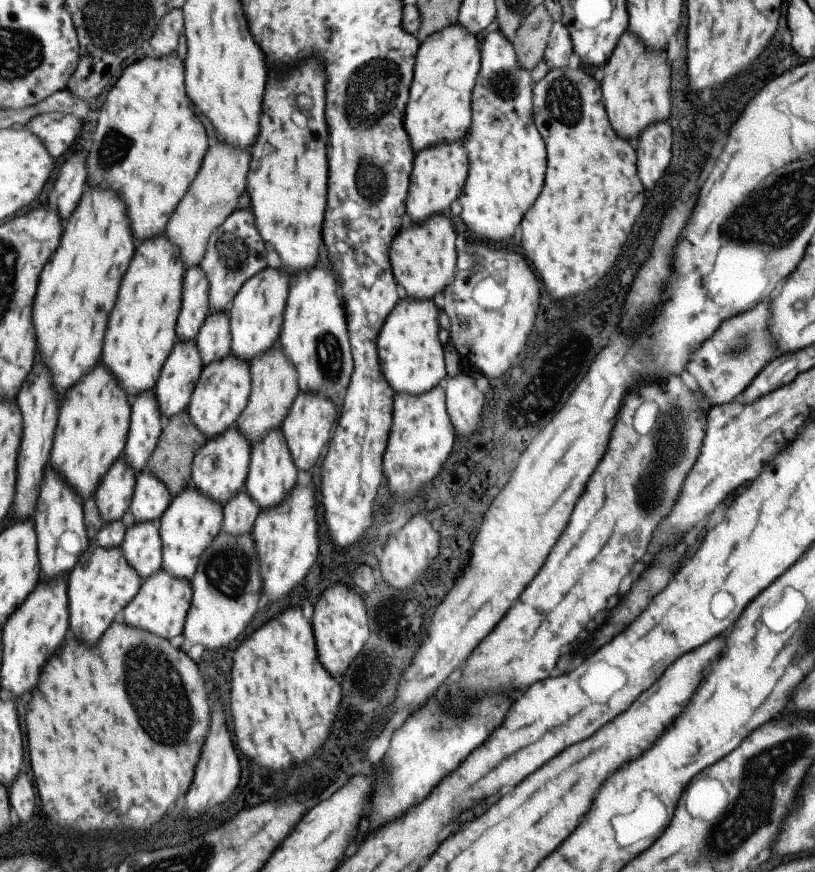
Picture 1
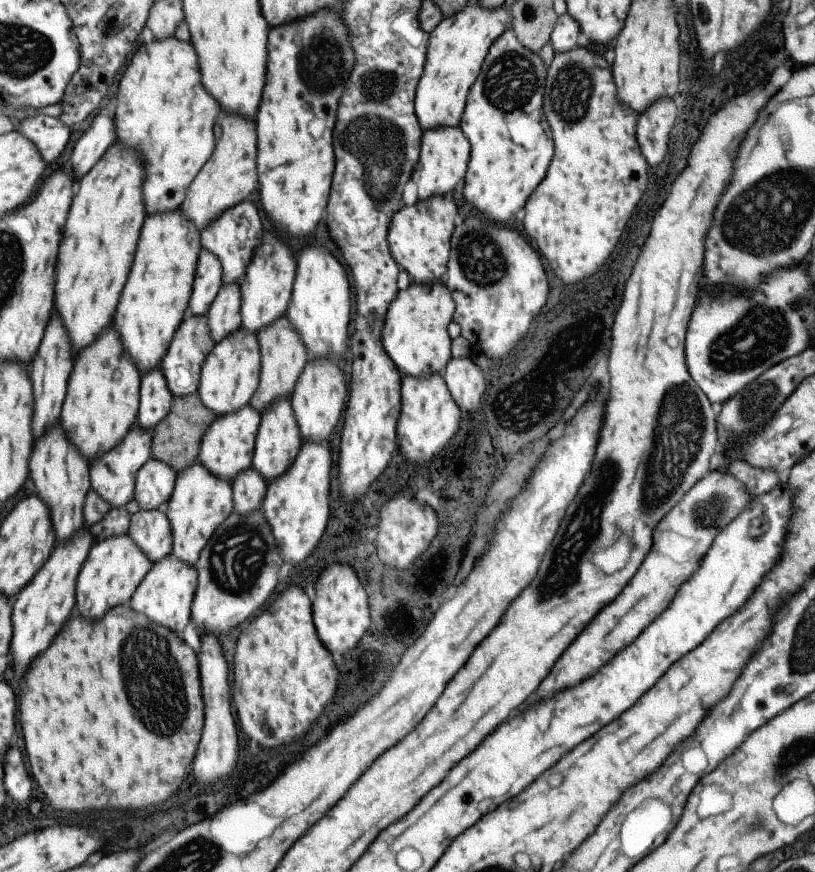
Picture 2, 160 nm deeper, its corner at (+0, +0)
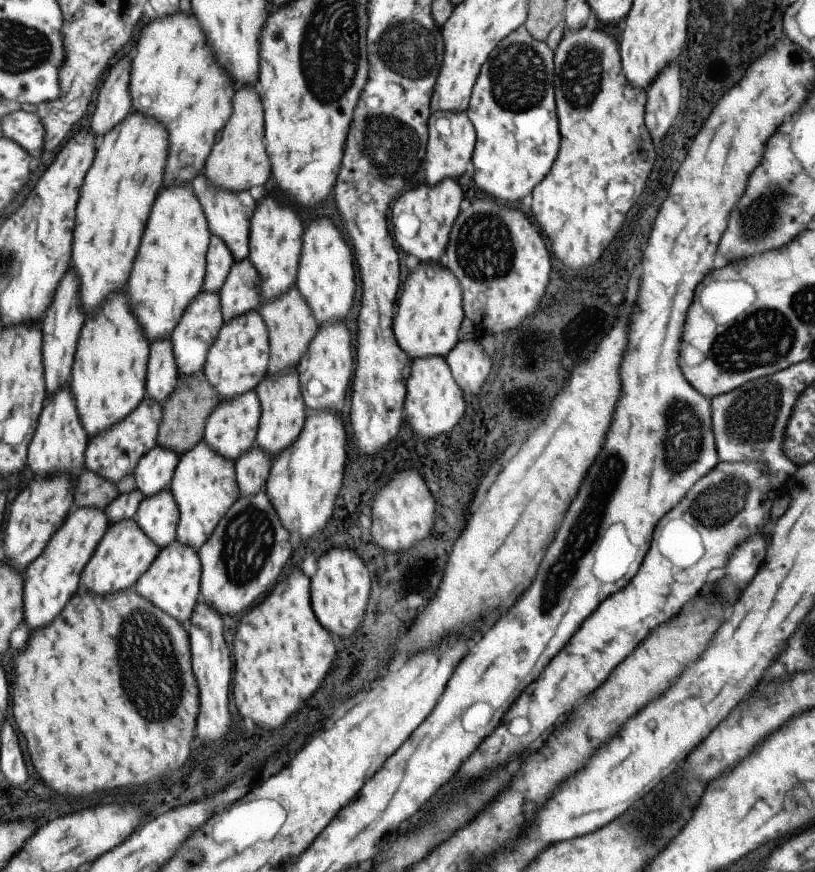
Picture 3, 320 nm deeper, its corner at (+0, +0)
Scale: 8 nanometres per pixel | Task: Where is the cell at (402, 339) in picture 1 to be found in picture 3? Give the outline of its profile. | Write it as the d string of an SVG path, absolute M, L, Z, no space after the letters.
M421 263L408 273L395 304L392 333L408 358L444 357L458 341L459 324L464 318L462 290L452 272L437 263Z

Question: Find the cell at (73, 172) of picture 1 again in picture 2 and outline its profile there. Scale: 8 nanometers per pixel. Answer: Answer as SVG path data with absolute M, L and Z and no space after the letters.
M109 106L93 118L91 126L81 134L81 138L73 146L69 164L75 178L81 178L101 158L101 154L111 146L113 140L115 130L113 130L112 108Z

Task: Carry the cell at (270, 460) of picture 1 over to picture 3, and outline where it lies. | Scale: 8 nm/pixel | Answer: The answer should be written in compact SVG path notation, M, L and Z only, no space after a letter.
M291 367L290 371L283 371L281 375L274 377L266 374L257 383L254 391L260 404L260 419L254 444L273 458L297 438L307 415L304 400L301 398L297 371Z

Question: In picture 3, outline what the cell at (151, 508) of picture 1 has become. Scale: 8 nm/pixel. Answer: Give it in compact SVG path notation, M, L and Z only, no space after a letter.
M157 444L150 448L139 458L133 469L135 489L140 490L144 497L169 489L178 459L179 456L172 450Z

